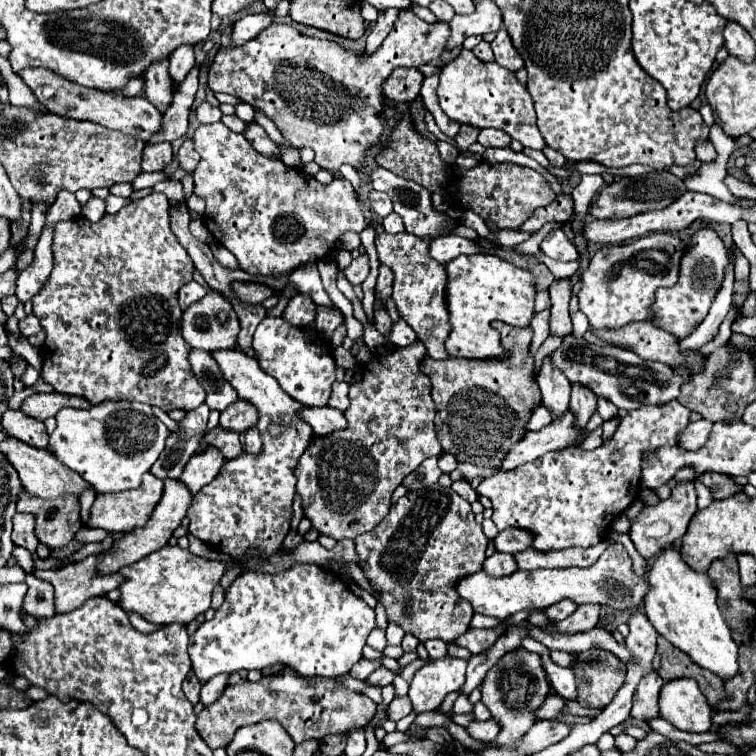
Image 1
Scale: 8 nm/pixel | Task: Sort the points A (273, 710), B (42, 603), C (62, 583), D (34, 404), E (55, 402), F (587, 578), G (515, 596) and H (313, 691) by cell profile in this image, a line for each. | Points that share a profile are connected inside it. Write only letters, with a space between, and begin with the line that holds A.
A H
B
C
D E
F G

